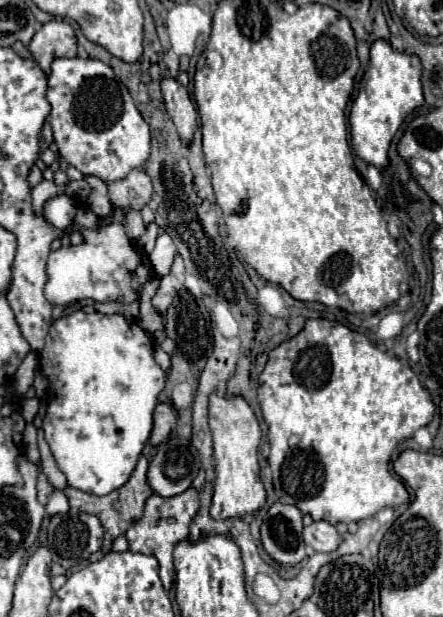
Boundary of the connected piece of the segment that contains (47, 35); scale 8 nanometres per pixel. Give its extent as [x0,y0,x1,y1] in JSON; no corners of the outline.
[28,21,76,75]

